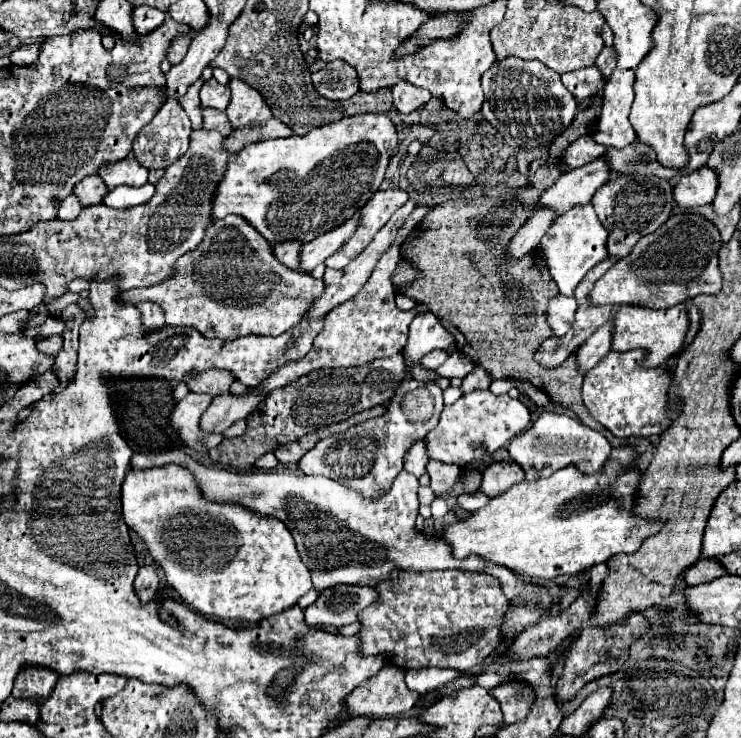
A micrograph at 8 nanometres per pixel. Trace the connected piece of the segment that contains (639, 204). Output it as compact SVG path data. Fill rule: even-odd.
M618 174L596 190L592 206L608 230L608 252L616 258L624 258L642 236L654 232L672 214L672 184L662 178L652 178L652 174L648 174L648 178L636 178L636 174Z

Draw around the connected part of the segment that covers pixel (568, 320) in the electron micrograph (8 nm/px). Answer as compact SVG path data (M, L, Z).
M558 294L556 298L550 300L546 312L548 312L548 324L556 336L564 336L570 330L574 316L576 316L576 308L578 304L574 296Z

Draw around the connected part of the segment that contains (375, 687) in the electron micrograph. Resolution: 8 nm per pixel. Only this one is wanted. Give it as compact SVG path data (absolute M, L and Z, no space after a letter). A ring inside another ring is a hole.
M386 664L374 678L362 682L346 698L346 712L342 718L352 716L400 716L418 702L420 694L404 686L404 670Z

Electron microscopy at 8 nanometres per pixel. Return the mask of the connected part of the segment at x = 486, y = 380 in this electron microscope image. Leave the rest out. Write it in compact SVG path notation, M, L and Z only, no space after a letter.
M474 368L464 380L462 380L462 386L460 386L460 390L462 390L462 394L468 394L468 392L472 392L472 390L486 390L490 386L490 376L488 376L488 372L484 370L484 368Z

